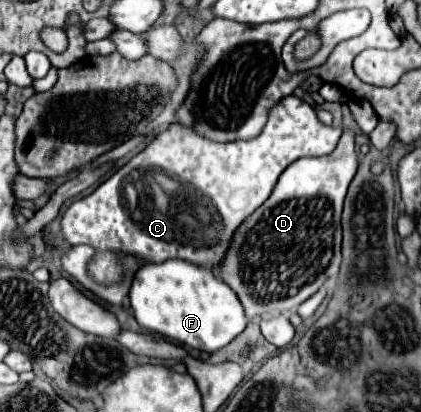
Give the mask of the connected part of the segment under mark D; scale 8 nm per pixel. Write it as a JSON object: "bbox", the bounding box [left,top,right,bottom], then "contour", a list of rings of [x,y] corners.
{"bbox":[224,129,358,317],"contour":[[[346,129],[336,151],[330,153],[330,155],[324,155],[324,157],[302,157],[298,159],[296,163],[292,163],[278,179],[276,183],[276,191],[274,195],[268,197],[268,203],[264,203],[264,207],[258,207],[250,219],[246,219],[244,225],[240,225],[240,231],[236,231],[236,239],[232,239],[232,251],[228,251],[228,259],[224,263],[224,275],[228,275],[228,285],[236,291],[238,299],[242,301],[244,305],[244,311],[248,317],[254,317],[254,315],[268,315],[272,313],[272,309],[276,311],[294,311],[300,303],[304,303],[308,297],[312,297],[328,277],[332,275],[338,275],[340,271],[340,243],[342,243],[342,225],[340,225],[340,215],[342,215],[342,203],[344,203],[344,197],[346,197],[346,191],[348,191],[348,185],[350,181],[354,179],[356,175],[356,169],[358,169],[358,155],[354,151],[354,137],[356,137],[356,131],[354,129]]]}

